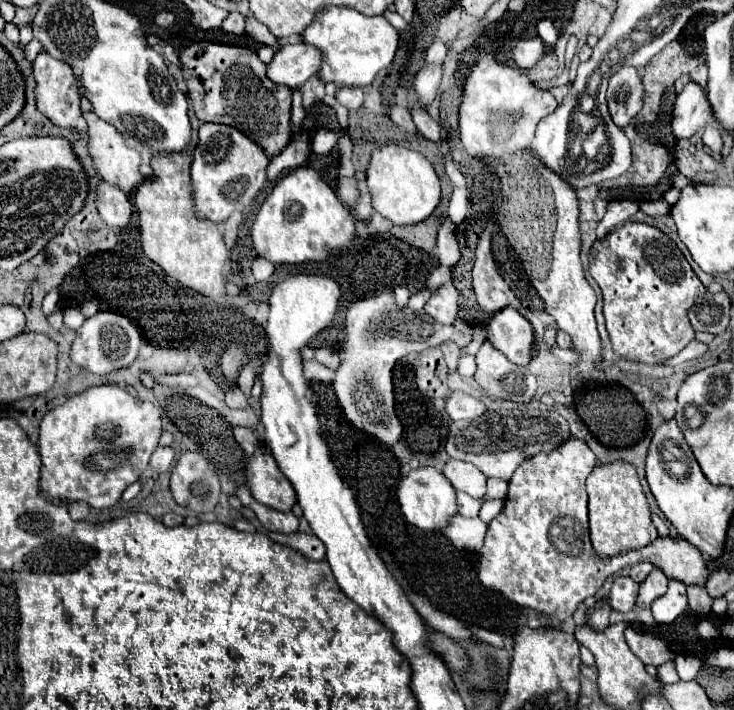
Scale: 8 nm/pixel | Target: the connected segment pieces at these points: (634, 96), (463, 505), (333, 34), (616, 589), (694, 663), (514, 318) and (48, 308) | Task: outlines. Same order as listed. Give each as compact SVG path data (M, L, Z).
M623 66L609 78L607 104L613 122L623 128L643 106L643 82L635 68Z
M457 492L457 506L459 506L459 514L461 516L467 516L467 518L473 518L479 514L479 508L481 508L481 502L471 498L469 494L465 492Z
M325 6L315 14L301 38L323 54L323 66L317 74L319 80L323 84L335 82L337 86L369 86L377 72L391 64L399 44L397 30L385 16L365 16L349 6Z
M615 578L613 586L611 586L611 594L609 594L609 602L613 606L613 610L617 612L629 612L633 610L635 606L635 600L637 600L637 590L639 590L639 584L631 578Z
M679 656L677 660L677 672L681 676L681 680L695 680L695 676L699 674L701 668L701 660L695 656Z
M505 308L487 324L487 340L501 350L513 364L527 366L535 350L535 334L527 318L517 310Z
M52 289L47 296L45 296L42 302L42 310L46 316L51 315L51 313L57 308L57 304L60 298L58 289Z

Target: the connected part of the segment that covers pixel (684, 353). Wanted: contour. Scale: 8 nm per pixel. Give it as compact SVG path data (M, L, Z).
M693 340L678 355L667 360L664 365L676 366L684 361L701 357L707 350L708 346L706 344Z

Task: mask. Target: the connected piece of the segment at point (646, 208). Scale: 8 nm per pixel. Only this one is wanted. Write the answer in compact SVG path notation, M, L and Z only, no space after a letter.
M659 198L659 200L642 201L641 210L649 216L665 216L671 212L671 206L663 198Z

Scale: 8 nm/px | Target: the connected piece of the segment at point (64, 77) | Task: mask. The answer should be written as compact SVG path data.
M39 52L39 56L33 62L33 78L37 82L35 88L35 96L37 96L37 108L41 112L45 112L45 116L55 124L55 126L63 126L63 128L77 128L79 132L87 131L87 122L81 114L79 108L79 88L75 84L71 66L67 66L65 62L59 62L55 58L51 58L47 52Z

